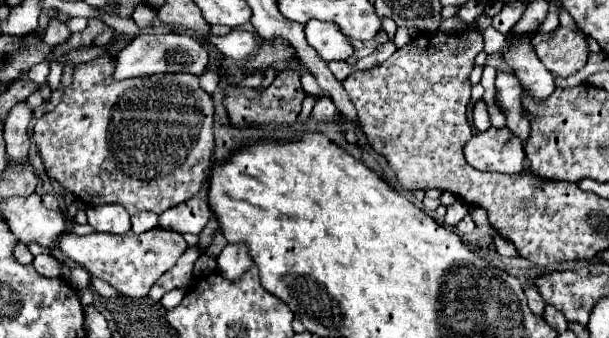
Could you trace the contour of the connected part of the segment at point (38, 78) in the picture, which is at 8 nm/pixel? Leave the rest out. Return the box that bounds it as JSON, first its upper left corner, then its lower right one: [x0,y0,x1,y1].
[28,62,48,86]

